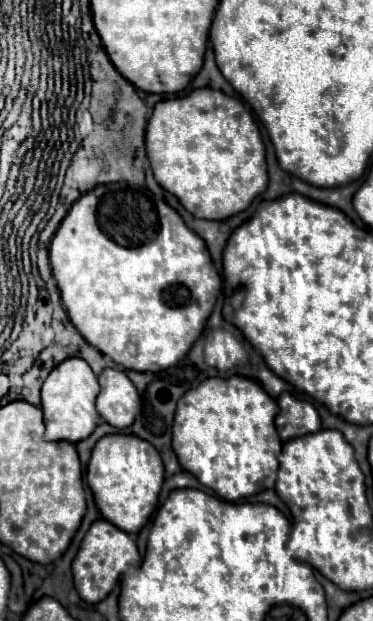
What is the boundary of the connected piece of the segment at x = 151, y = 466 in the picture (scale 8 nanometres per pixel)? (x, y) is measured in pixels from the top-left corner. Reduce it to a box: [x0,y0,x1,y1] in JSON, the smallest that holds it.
[86,433,164,535]

